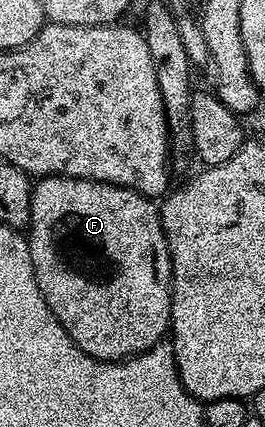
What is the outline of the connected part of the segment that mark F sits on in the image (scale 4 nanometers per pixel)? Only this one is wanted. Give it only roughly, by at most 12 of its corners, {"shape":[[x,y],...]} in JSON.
{"shape":[[44,176],[25,239],[37,286],[94,360],[171,327],[160,209]]}

